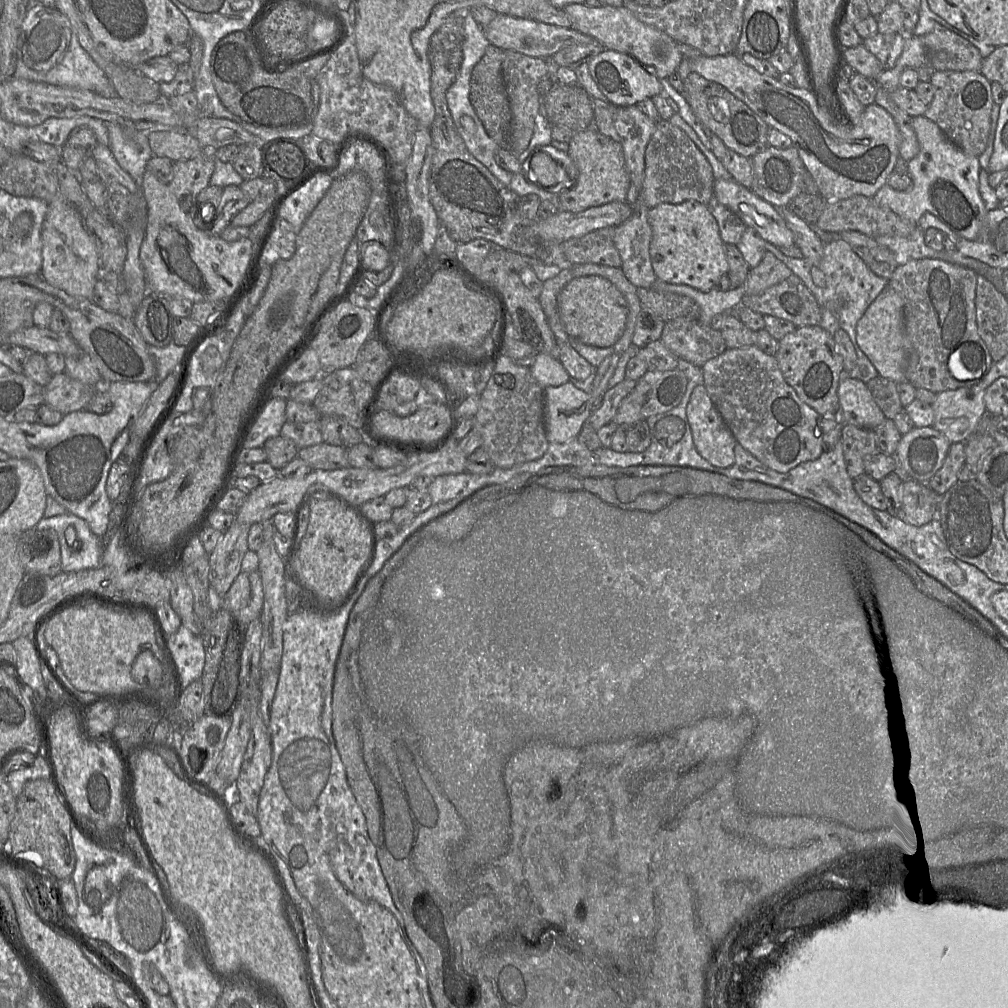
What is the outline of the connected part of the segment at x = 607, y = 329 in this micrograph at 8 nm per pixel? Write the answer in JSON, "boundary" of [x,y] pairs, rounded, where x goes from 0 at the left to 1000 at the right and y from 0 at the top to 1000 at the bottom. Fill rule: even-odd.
{"boundary":[[[596,274],[567,277],[553,295],[554,311],[563,333],[575,339],[595,344],[607,344],[618,332],[622,317],[622,302],[616,290]]]}

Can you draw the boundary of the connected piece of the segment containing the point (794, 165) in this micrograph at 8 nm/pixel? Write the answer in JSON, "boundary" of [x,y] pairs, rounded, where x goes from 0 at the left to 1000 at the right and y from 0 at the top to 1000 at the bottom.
{"boundary":[[[761,145],[746,157],[747,181],[745,188],[768,205],[782,205],[784,199],[797,190],[797,180],[802,171],[789,146],[772,148]]]}

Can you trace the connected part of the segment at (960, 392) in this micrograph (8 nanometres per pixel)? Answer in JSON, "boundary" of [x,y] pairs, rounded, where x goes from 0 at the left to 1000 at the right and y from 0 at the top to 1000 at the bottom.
{"boundary":[[[968,381],[930,390],[928,398],[924,401],[927,408],[925,424],[934,429],[942,439],[956,439],[968,426],[976,411],[979,410],[976,401],[976,389],[977,386]]]}

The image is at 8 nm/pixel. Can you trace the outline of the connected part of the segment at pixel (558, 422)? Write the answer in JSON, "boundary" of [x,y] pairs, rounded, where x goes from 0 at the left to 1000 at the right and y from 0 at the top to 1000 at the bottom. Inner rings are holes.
{"boundary":[[[566,378],[540,385],[540,422],[545,439],[560,439],[572,435],[586,411],[588,395],[571,385]]]}

